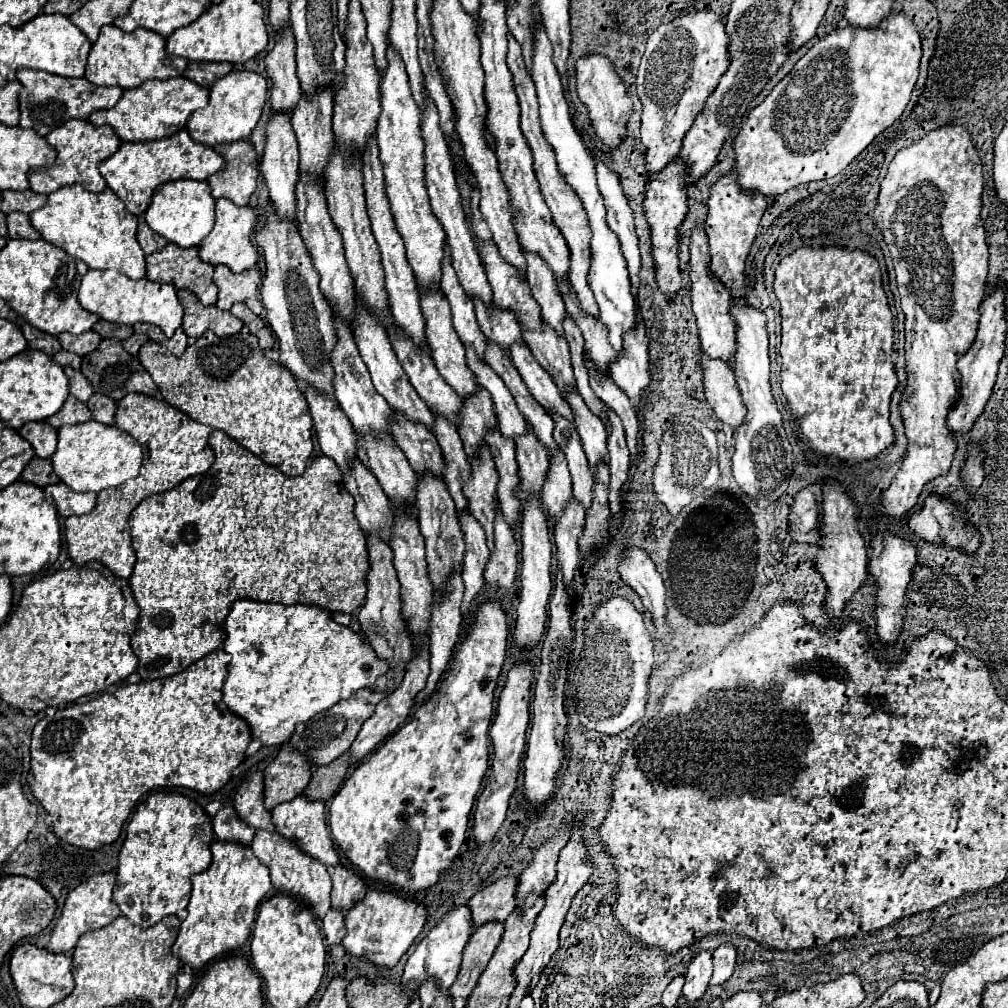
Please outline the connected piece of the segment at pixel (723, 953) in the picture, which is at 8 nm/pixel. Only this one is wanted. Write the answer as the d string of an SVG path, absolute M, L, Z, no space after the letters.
M721 945L713 951L715 971L711 977L711 985L723 985L733 975L735 959L737 959L737 949L733 945Z

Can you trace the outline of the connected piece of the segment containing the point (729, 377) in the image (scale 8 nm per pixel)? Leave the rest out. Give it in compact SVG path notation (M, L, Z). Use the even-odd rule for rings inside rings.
M701 353L703 359L703 383L705 383L705 397L711 409L715 411L717 419L739 427L747 415L745 403L741 399L733 369L721 359L709 359Z

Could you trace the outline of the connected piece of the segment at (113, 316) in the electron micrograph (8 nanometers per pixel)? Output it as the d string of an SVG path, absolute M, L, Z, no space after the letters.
M89 269L81 281L79 287L79 303L85 311L97 313L105 321L113 323L123 323L123 325L135 325L135 323L153 323L161 327L161 331L169 337L175 333L177 327L181 327L183 319L183 307L177 299L177 291L173 285L163 285L155 283L149 279L139 279L133 281L127 275L119 271L95 271Z

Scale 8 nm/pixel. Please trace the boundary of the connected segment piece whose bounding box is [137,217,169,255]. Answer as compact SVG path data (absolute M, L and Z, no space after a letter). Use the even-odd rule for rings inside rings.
M139 217L139 227L137 227L137 241L141 245L141 249L145 251L145 255L151 255L153 251L161 251L169 241L161 235L157 235L155 231L149 229L149 225L143 221L143 217Z

